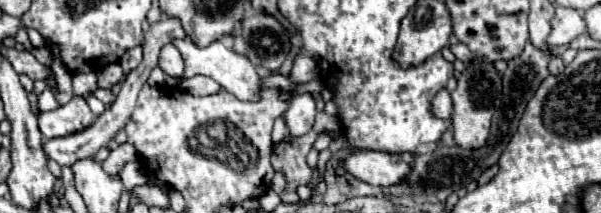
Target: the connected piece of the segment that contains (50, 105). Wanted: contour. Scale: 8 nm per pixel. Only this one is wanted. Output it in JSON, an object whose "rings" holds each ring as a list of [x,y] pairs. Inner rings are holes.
{"rings":[[[51,76],[51,78],[45,80],[47,87],[39,94],[39,110],[41,110],[41,112],[49,112],[49,110],[57,110],[57,108],[59,108],[57,98],[53,96],[53,92],[50,90],[50,83],[55,83],[53,77],[54,76]]]}

